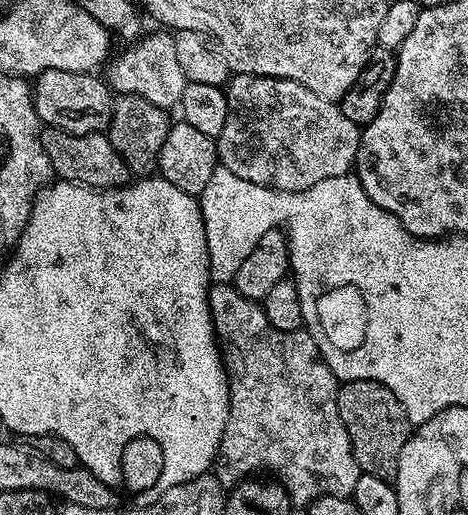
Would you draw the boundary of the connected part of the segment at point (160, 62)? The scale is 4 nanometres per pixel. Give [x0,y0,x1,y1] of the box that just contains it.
[106,30,186,110]

